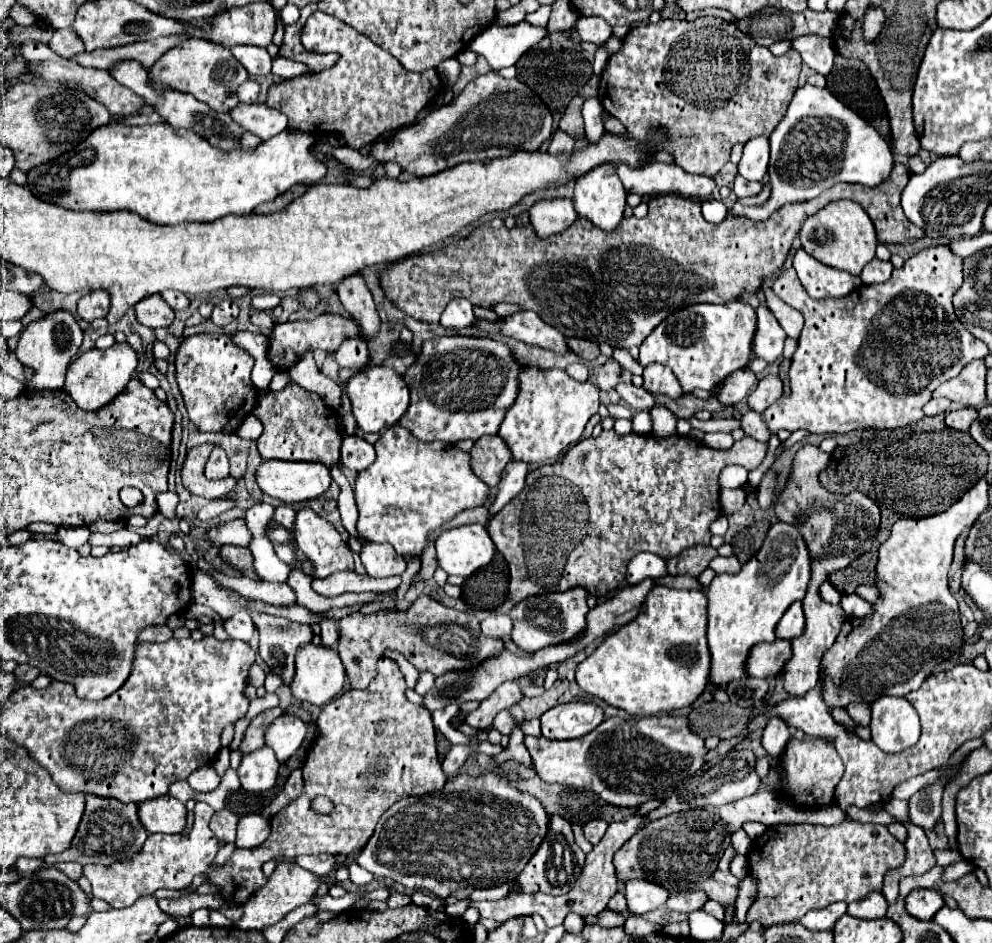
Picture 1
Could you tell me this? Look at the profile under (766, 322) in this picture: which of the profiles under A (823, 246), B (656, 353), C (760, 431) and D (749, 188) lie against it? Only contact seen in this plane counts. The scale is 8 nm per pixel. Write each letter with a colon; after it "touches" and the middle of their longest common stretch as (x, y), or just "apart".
A: apart
B: touches (755, 327)
C: apart
D: apart

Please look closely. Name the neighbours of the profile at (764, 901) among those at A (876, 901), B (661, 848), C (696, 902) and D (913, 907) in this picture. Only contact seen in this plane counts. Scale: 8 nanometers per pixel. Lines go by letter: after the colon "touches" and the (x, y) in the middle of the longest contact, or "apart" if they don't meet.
A: touches (864, 896)
B: touches (808, 823)
C: apart
D: apart

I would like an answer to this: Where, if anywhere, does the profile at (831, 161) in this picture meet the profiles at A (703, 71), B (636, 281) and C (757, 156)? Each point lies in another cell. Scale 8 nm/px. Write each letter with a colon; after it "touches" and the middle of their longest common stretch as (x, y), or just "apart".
A: touches (784, 112)
B: touches (813, 198)
C: touches (769, 153)

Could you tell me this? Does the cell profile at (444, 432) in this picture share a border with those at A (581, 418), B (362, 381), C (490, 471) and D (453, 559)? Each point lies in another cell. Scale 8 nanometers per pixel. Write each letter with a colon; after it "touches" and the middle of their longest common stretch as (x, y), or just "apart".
A: touches (515, 399)
B: touches (409, 398)
C: touches (486, 434)
D: apart

